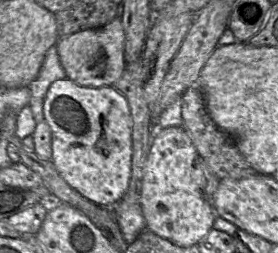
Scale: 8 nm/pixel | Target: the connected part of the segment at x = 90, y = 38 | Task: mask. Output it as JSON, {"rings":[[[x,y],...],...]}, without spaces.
{"rings":[[[117,17],[101,28],[60,37],[56,47],[66,78],[83,87],[114,87],[126,65],[124,31],[121,20]]]}

